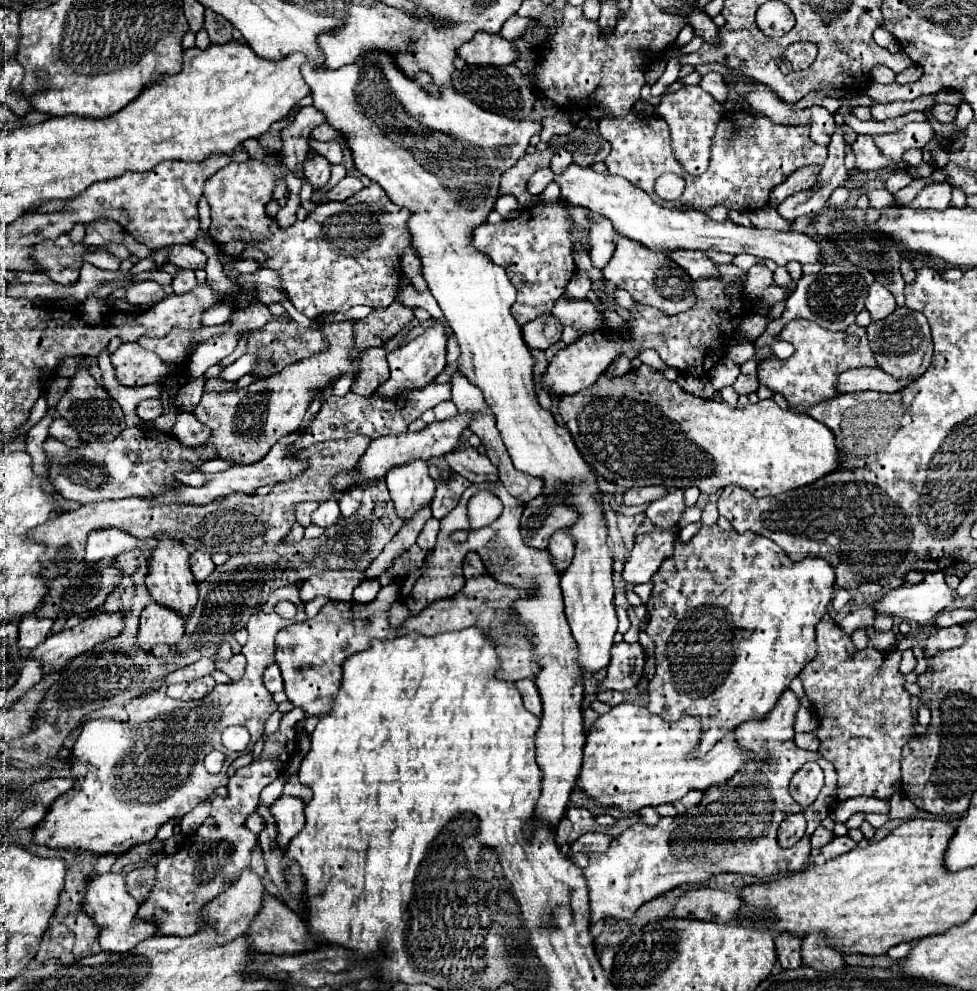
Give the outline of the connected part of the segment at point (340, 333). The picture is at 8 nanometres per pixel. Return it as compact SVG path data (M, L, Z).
M352 322L324 324L322 332L330 342L330 348L320 356L290 364L284 372L266 380L252 382L242 390L212 392L202 396L200 404L194 410L194 416L210 428L212 434L204 446L212 446L216 450L216 458L222 458L230 464L254 464L262 460L282 436L292 434L300 428L302 418L318 388L344 374L358 372L358 358L350 358Z

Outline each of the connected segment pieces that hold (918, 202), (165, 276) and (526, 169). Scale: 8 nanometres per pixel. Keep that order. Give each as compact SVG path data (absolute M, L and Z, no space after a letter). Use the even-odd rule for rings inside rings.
M928 184L910 204L910 208L946 210L950 204L950 184Z
M147 271L142 272L134 277L131 284L141 282L144 280L153 280L160 285L172 284L172 276L164 271Z
M550 140L548 150L522 156L512 168L508 168L508 172L504 172L500 180L500 194L520 196L526 190L526 182L530 180L530 176L540 168L548 168L552 154L554 152L552 152L552 140Z

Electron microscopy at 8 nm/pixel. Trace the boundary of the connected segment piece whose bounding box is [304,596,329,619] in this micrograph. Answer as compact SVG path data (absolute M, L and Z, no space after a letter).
M319 596L314 600L306 603L304 609L309 619L315 617L317 613L329 602L329 599L323 596Z

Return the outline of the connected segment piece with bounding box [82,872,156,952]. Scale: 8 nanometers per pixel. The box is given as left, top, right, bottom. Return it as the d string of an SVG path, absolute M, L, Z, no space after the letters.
M102 874L102 876L92 876L86 884L86 896L82 900L84 904L84 912L96 922L96 926L100 926L100 946L106 952L128 952L130 948L134 948L138 942L146 940L148 936L152 936L156 932L156 926L152 922L144 922L144 920L136 920L136 912L138 912L138 904L136 900L126 892L124 888L124 876L122 874Z

